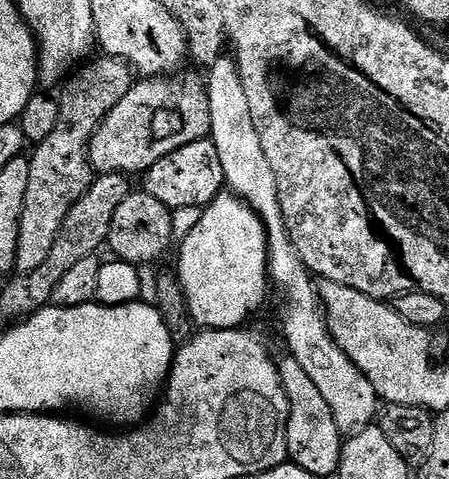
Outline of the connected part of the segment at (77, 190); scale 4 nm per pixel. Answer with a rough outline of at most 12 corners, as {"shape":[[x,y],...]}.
{"shape":[[121,58],[81,65],[30,154],[16,270],[50,256],[91,188],[88,146],[130,92]]}

